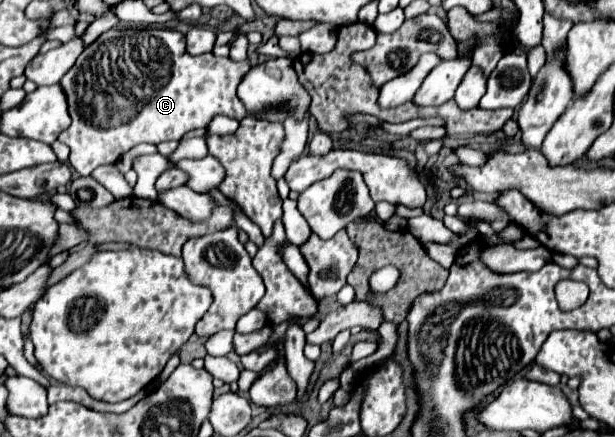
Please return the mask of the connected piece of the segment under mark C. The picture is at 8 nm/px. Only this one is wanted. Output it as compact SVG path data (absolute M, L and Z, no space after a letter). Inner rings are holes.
M129 28L129 30L107 30L91 44L91 124L83 120L77 108L77 86L81 76L81 60L61 78L63 92L67 94L71 126L59 134L59 142L69 146L69 164L81 176L89 176L97 166L115 164L119 156L129 152L133 146L147 142L159 144L165 140L181 140L187 132L207 128L217 116L229 116L241 120L245 108L237 98L237 86L251 68L249 60L233 62L231 58L219 58L215 54L189 56L185 52L185 36L177 30L163 28Z

